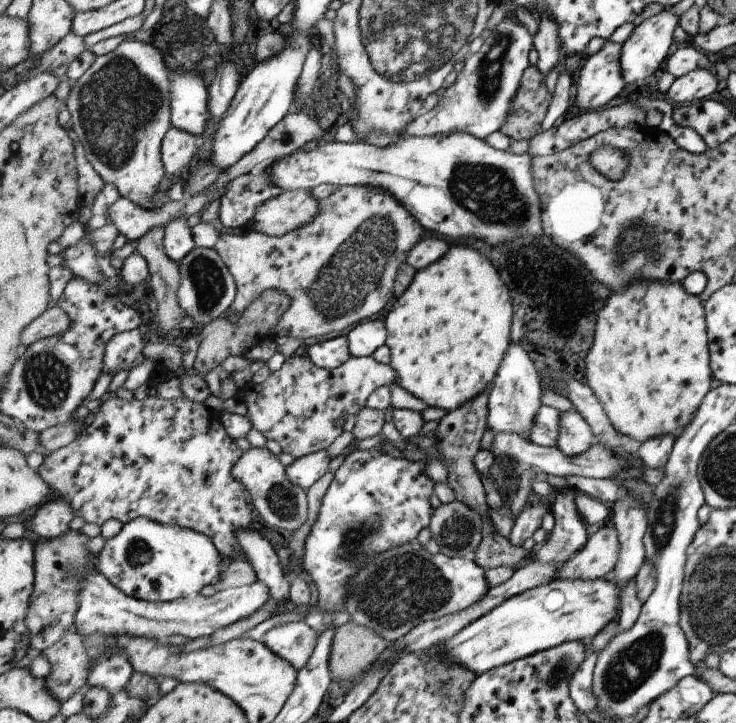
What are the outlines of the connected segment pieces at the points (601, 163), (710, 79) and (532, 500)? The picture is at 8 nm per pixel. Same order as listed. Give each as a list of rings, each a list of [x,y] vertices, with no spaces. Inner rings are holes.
[[[603,146],[591,154],[591,164],[595,170],[599,170],[609,180],[619,182],[625,176],[631,158],[627,152],[615,148],[615,146]]]
[[[699,68],[682,77],[676,77],[667,92],[668,97],[677,104],[699,102],[715,90],[717,82],[714,70]]]
[[[535,492],[528,497],[524,508],[516,518],[513,532],[509,535],[509,540],[513,546],[523,546],[536,530],[541,528],[541,520],[545,514],[552,514],[552,497],[544,497]],[[545,500],[545,504],[541,503]]]

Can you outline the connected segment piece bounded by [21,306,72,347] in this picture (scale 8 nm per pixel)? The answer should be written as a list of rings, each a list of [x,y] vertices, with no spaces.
[[[58,306],[45,310],[41,316],[37,316],[21,334],[21,342],[26,347],[35,344],[37,341],[49,338],[57,334],[67,332],[71,328],[71,318],[67,316],[67,311]]]

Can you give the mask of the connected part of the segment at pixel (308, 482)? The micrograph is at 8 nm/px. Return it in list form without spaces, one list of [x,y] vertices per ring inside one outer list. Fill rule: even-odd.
[[[326,450],[294,459],[287,466],[287,478],[307,491],[315,484],[315,480],[319,480],[329,472],[329,462],[331,458]]]

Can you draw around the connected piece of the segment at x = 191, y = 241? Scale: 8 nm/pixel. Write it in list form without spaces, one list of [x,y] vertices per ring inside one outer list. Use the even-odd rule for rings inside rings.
[[[177,216],[175,220],[167,224],[165,230],[165,252],[177,263],[180,263],[196,247],[194,234],[189,222],[187,222],[187,216]]]

